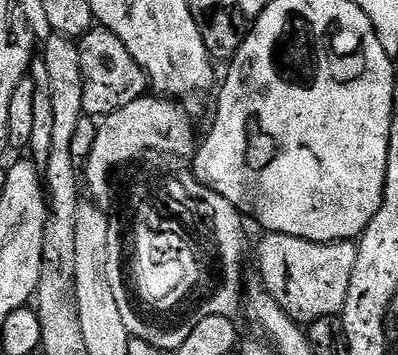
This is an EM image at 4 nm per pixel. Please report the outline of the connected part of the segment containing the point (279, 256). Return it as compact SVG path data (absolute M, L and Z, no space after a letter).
M267 233L259 243L259 275L261 285L285 309L289 318L300 325L310 325L321 317L339 315L345 305L345 297L349 297L349 281L353 281L353 269L357 265L358 246L354 242L314 243L301 237L276 235Z

